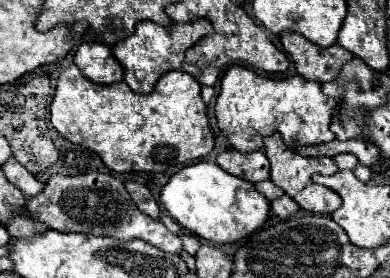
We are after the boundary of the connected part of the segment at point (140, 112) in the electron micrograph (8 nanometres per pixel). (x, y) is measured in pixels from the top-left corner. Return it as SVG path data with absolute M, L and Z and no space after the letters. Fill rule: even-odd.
M71 64L57 80L49 106L53 128L67 140L101 156L115 172L165 172L169 166L191 164L213 150L213 134L203 108L199 82L181 70L169 70L159 78L160 92L137 94L125 82L97 84Z

